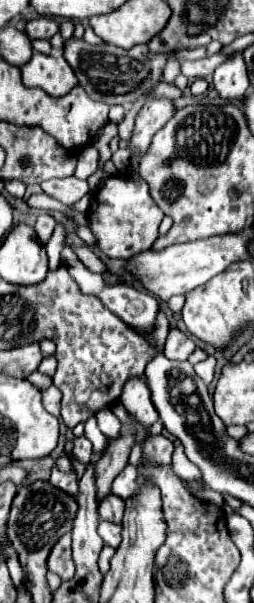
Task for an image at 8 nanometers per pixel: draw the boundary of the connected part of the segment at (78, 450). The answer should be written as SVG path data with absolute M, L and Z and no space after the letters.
M76 437L74 439L74 455L80 463L88 465L92 461L92 443L86 437Z

